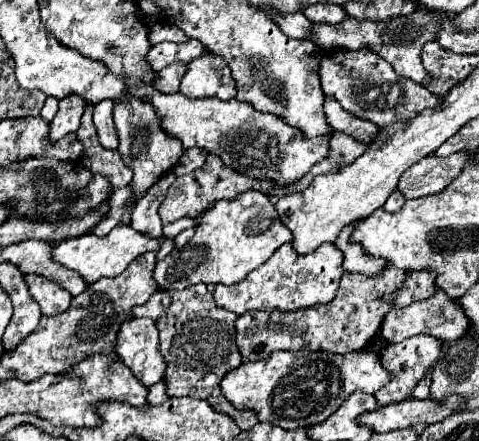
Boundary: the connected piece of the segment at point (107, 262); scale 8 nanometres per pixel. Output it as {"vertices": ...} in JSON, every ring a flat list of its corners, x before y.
{"vertices":[[119,224,105,238,99,238,99,236,93,236,93,234,83,234,83,236,77,236,77,238,61,240,57,246,53,246,51,256,61,266,67,266,69,270,75,270,85,280,85,284,93,284,103,276,105,278,119,276,137,256,141,256,149,250,159,250,159,246,161,246,161,238,149,238,145,234,135,232,131,226]]}

